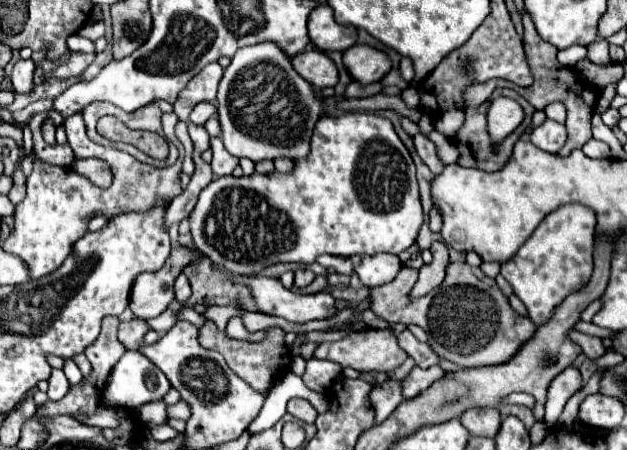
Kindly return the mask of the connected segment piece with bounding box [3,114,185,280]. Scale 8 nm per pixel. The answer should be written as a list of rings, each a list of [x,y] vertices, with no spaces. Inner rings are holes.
[[[167,114],[167,130],[169,140],[177,146],[179,158],[175,166],[169,168],[153,168],[149,164],[141,164],[131,158],[127,152],[111,148],[111,168],[113,168],[113,184],[111,190],[97,188],[91,180],[75,172],[73,168],[55,168],[47,162],[41,162],[35,152],[31,152],[33,172],[27,176],[27,198],[15,208],[15,230],[3,242],[3,250],[19,256],[27,268],[29,278],[41,278],[57,270],[63,264],[71,246],[87,232],[87,222],[95,214],[103,214],[105,218],[113,218],[121,212],[145,212],[153,206],[155,200],[165,198],[173,200],[181,194],[181,162],[183,162],[183,144],[175,138],[175,124],[179,122],[177,114]]]

